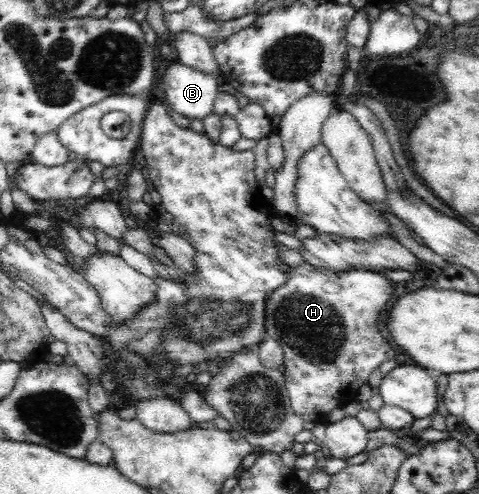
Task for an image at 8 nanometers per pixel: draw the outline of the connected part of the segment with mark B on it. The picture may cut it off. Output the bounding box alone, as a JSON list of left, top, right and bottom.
[162,62,220,121]

